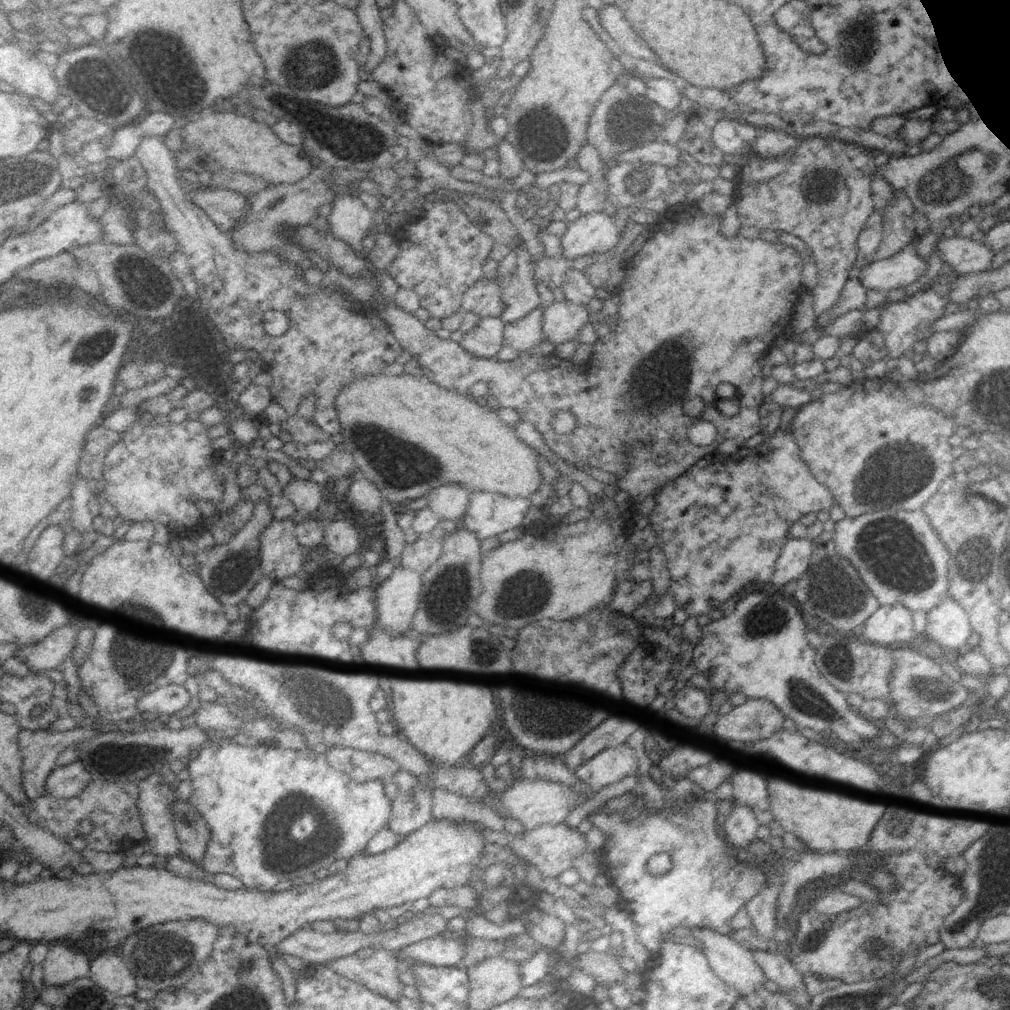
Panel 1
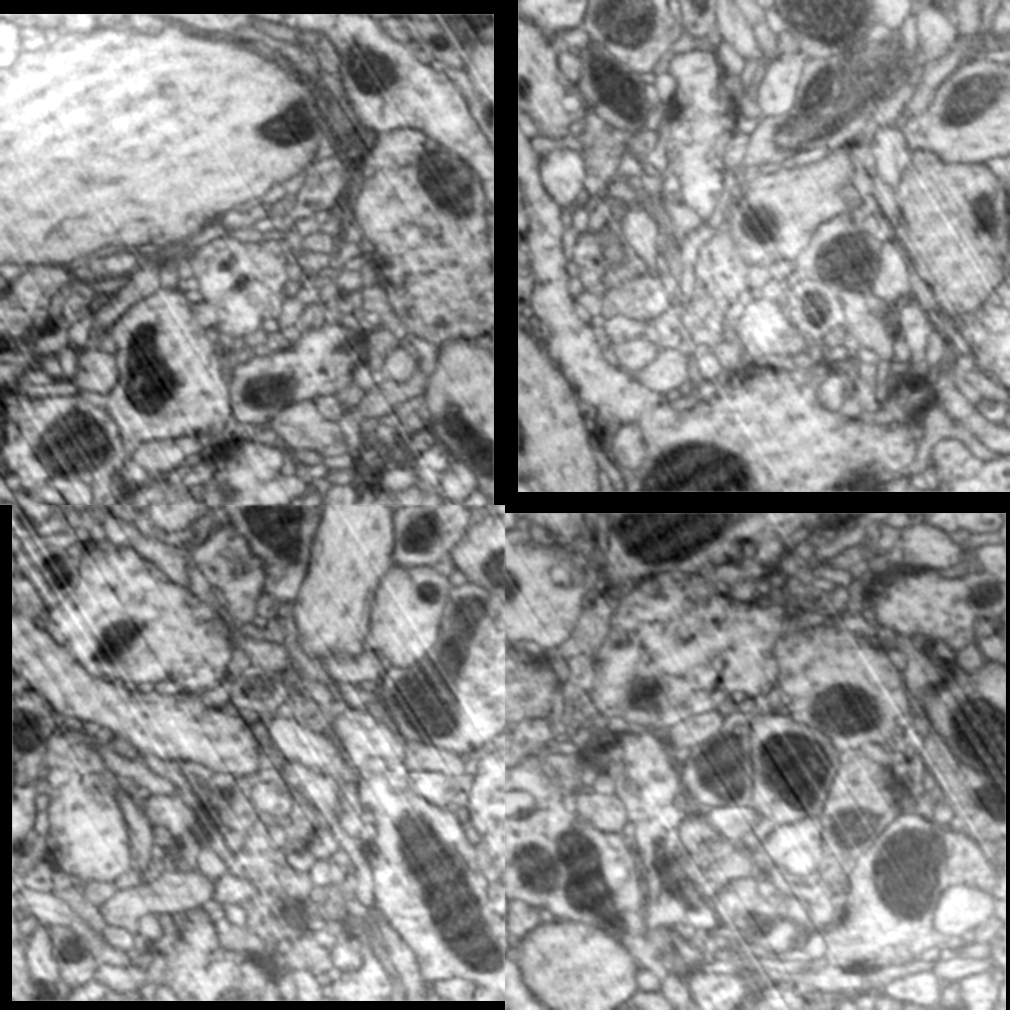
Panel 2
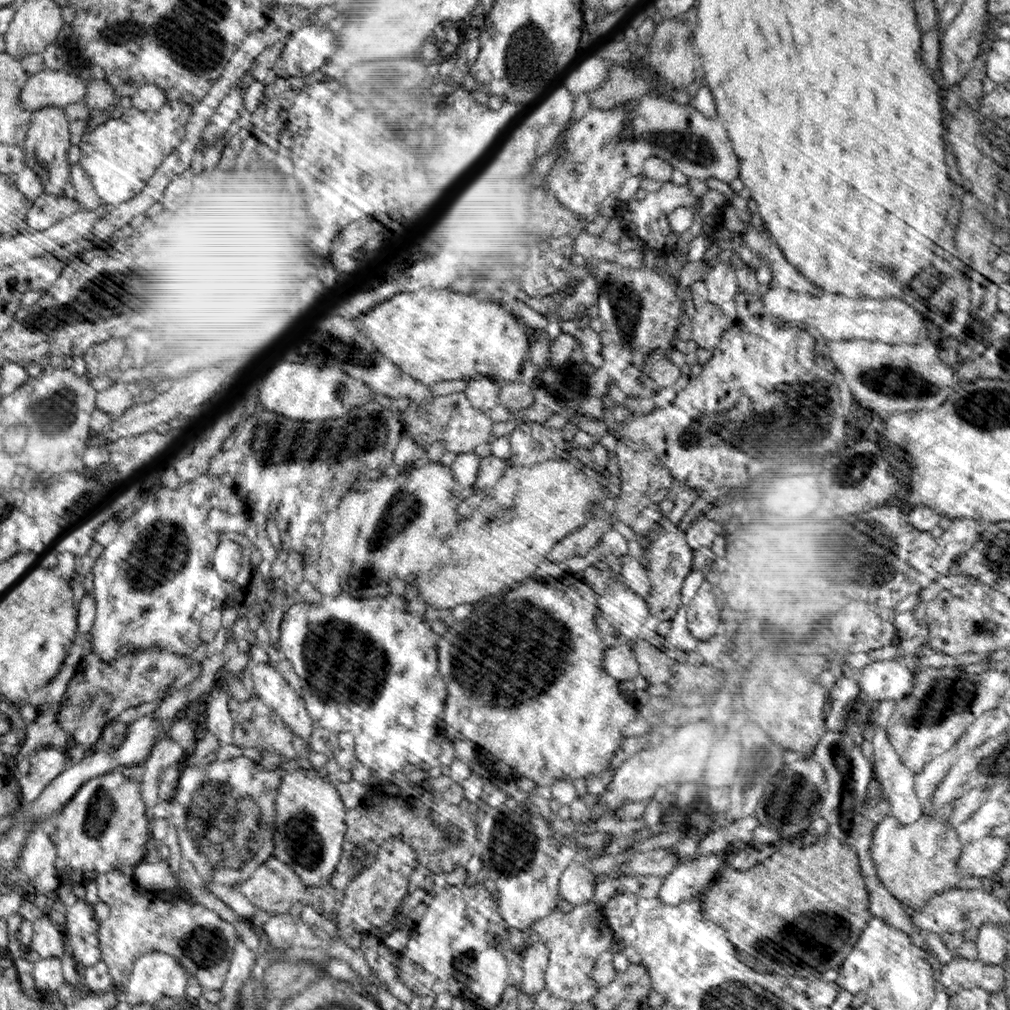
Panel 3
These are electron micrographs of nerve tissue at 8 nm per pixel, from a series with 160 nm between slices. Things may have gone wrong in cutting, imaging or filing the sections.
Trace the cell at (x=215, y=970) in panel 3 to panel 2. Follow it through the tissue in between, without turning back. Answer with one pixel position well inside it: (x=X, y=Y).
(x=894, y=890)

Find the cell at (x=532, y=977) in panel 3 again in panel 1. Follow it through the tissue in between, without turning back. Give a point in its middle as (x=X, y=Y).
(x=966, y=257)

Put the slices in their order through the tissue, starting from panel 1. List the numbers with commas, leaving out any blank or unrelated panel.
1, 2, 3

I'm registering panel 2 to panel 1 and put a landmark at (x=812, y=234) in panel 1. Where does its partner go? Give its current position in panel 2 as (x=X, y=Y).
(x=929, y=451)

